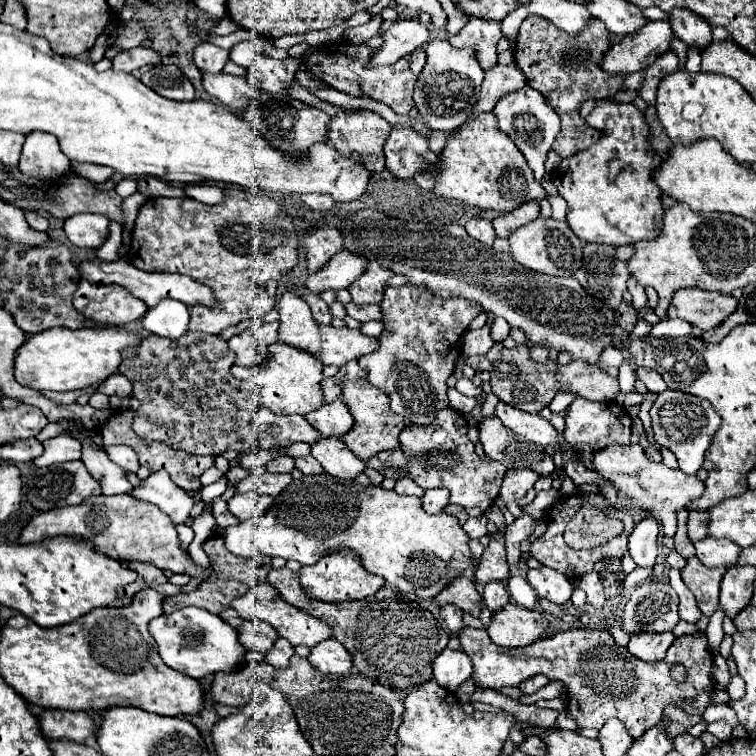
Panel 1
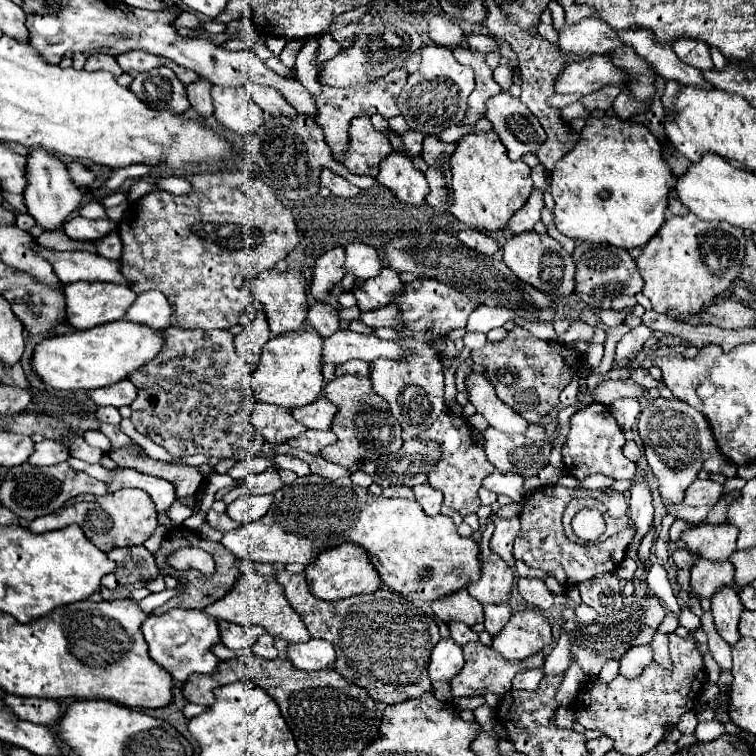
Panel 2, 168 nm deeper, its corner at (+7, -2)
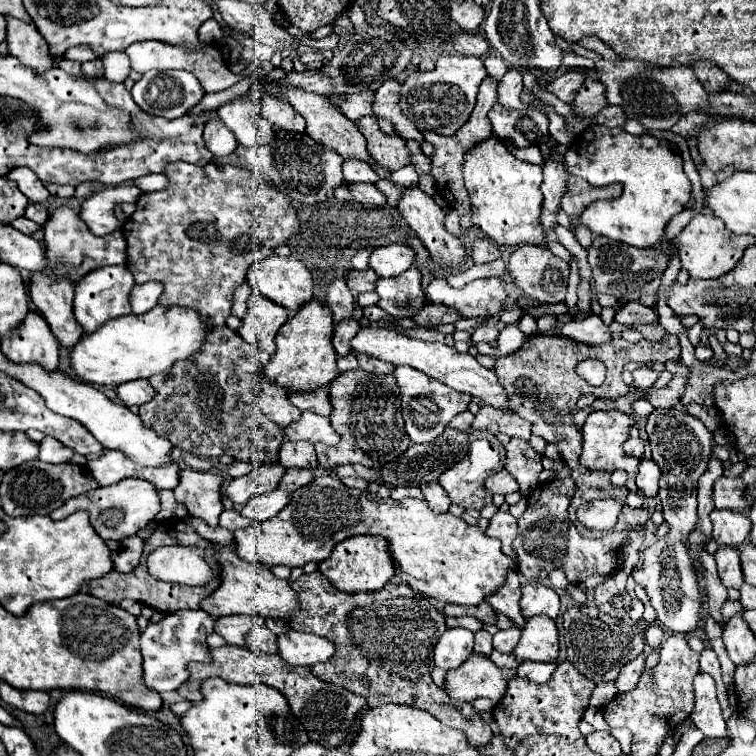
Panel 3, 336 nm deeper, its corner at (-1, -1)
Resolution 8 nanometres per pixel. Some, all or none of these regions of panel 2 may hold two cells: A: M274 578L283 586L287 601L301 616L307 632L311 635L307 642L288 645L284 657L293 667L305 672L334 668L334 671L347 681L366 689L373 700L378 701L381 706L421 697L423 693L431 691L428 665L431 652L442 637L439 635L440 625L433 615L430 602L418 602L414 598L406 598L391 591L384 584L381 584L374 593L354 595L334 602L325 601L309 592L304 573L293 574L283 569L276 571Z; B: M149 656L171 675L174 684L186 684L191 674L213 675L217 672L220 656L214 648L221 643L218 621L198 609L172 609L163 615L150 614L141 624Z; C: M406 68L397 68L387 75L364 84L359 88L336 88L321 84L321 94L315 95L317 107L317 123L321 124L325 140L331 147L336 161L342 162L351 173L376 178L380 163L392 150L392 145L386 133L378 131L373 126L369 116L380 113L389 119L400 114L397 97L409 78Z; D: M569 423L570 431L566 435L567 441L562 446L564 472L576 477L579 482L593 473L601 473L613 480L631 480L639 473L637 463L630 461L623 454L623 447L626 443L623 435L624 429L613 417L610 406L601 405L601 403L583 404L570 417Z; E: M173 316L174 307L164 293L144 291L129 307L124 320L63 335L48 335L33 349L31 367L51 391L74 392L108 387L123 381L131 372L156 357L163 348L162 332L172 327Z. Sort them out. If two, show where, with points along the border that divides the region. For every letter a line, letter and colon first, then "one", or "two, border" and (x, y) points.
A: two, border (311, 638), (323, 638), (332, 645), (335, 652), (334, 667)
B: one
C: two, border (368, 116), (366, 114), (356, 116), (349, 123), (348, 139), (341, 151), (342, 161)
D: one
E: two, border (124, 319), (146, 325), (150, 329), (161, 332)

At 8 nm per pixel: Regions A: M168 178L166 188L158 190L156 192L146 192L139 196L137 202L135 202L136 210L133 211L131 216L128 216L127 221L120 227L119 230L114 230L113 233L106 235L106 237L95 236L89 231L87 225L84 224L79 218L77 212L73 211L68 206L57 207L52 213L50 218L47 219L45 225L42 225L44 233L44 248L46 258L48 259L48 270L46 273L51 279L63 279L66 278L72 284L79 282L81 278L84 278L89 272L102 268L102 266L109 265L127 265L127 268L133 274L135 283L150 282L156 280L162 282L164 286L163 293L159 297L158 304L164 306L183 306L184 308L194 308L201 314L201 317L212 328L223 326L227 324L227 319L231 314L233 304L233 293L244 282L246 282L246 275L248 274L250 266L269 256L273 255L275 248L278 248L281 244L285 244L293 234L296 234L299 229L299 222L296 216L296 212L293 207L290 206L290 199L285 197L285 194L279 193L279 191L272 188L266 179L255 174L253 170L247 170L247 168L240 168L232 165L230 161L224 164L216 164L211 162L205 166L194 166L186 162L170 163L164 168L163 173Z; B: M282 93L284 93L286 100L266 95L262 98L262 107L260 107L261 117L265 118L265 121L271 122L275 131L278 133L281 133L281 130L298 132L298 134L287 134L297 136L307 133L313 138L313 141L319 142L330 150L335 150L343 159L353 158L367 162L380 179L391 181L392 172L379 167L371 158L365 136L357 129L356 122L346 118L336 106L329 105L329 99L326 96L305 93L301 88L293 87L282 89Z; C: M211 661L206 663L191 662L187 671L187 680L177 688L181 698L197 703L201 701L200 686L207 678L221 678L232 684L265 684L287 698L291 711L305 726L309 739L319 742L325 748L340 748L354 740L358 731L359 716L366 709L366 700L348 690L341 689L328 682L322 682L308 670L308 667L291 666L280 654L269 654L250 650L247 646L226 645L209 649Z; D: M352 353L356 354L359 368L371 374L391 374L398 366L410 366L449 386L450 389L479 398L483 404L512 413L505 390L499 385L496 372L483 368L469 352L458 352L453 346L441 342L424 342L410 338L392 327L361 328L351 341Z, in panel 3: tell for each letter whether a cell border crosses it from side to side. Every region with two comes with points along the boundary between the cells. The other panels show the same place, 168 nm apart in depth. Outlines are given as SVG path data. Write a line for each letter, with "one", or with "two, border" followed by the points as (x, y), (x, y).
A: two, border (121, 229), (126, 242), (126, 264)
B: two, border (285, 100), (305, 121), (305, 132)
C: one
D: two, border (356, 354), (362, 352), (381, 360), (389, 361), (395, 367)

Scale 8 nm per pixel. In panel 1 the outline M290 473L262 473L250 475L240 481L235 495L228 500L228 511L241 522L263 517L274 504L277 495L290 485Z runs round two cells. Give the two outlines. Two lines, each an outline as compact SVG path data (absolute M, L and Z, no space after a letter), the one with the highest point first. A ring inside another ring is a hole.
M265 471L262 475L248 474L237 485L235 494L258 492L276 498L279 493L283 492L283 489L290 485L292 480L293 477L291 477L290 473L277 474Z
M258 492L235 494L228 500L228 511L241 522L263 517L274 504L275 498Z

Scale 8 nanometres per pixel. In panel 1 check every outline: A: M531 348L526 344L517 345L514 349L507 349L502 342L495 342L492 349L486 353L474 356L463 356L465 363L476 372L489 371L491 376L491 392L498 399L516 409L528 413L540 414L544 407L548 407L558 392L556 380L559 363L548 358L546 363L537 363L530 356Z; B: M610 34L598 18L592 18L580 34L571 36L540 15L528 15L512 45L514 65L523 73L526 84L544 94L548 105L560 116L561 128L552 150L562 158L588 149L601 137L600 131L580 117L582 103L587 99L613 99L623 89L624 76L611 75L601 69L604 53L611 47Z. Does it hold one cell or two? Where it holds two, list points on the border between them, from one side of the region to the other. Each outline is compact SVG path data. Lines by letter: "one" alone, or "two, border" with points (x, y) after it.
A: one
B: one

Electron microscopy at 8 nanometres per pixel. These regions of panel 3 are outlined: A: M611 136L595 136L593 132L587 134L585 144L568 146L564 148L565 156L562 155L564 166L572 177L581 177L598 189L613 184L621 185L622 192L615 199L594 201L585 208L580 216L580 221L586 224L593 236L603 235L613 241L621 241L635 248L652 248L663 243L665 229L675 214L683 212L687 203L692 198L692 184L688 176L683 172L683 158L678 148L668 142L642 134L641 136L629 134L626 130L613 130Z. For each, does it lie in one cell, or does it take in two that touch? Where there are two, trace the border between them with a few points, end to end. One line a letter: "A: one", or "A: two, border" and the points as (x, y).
A: one

